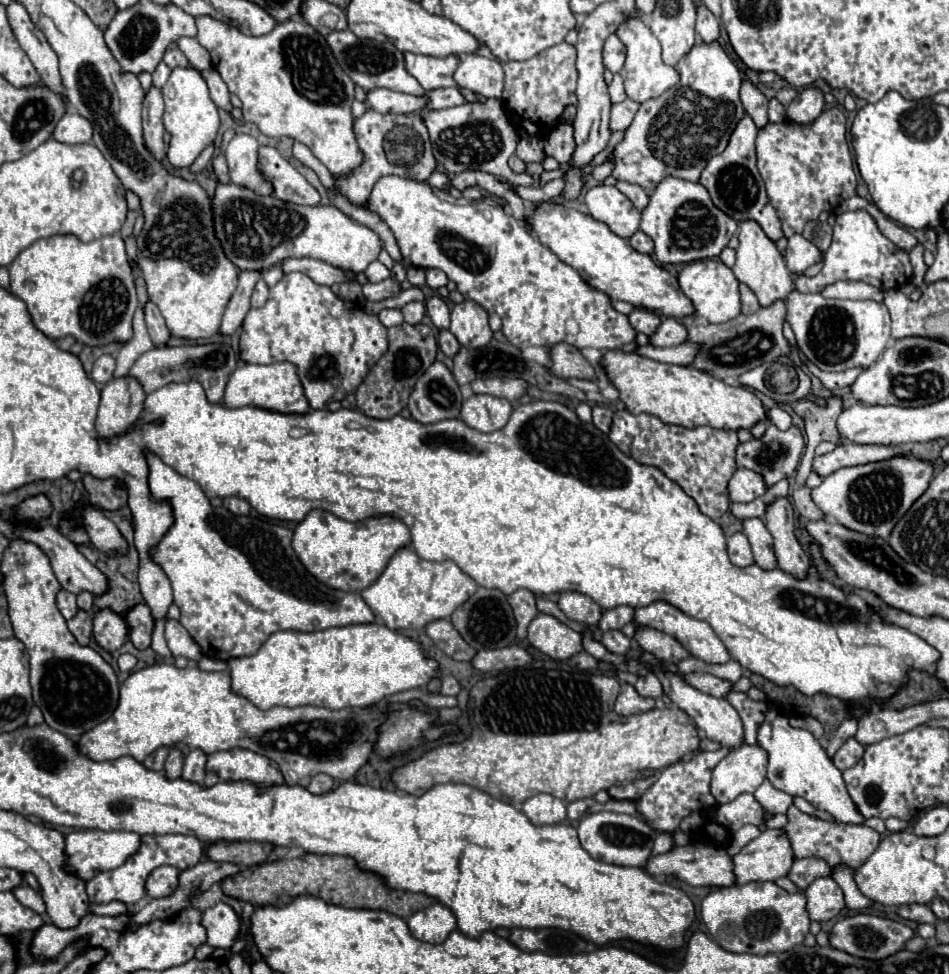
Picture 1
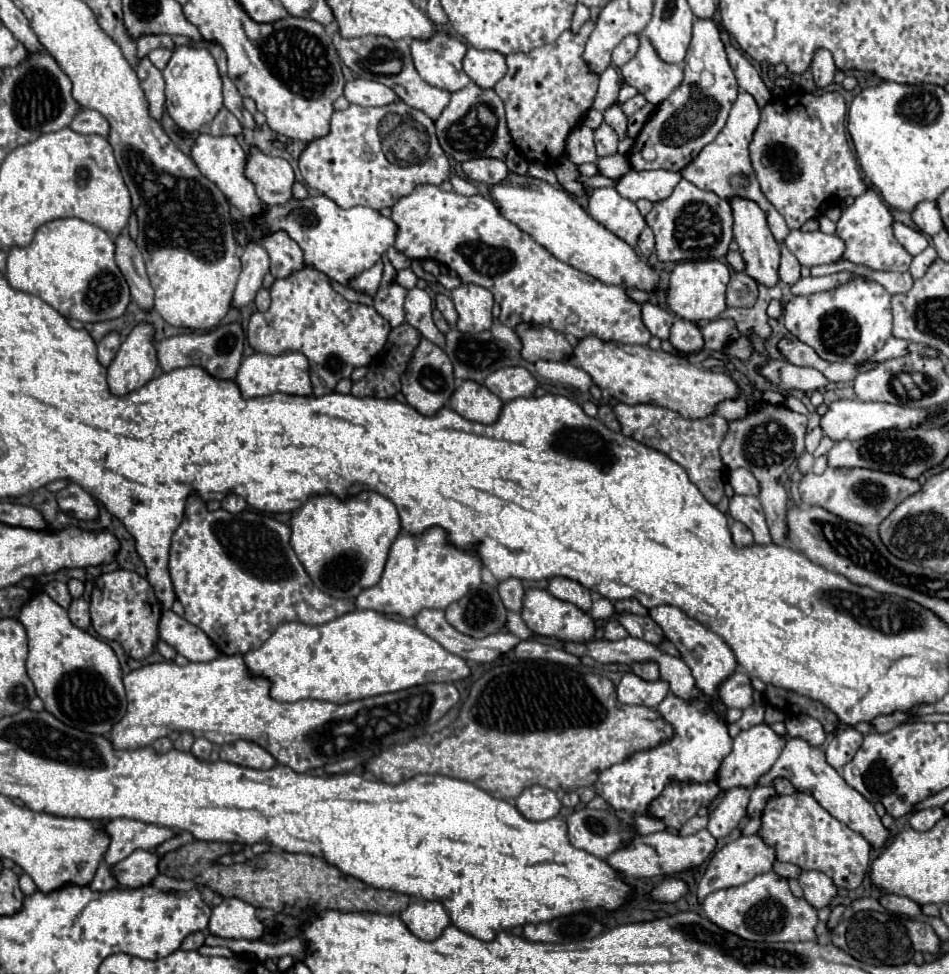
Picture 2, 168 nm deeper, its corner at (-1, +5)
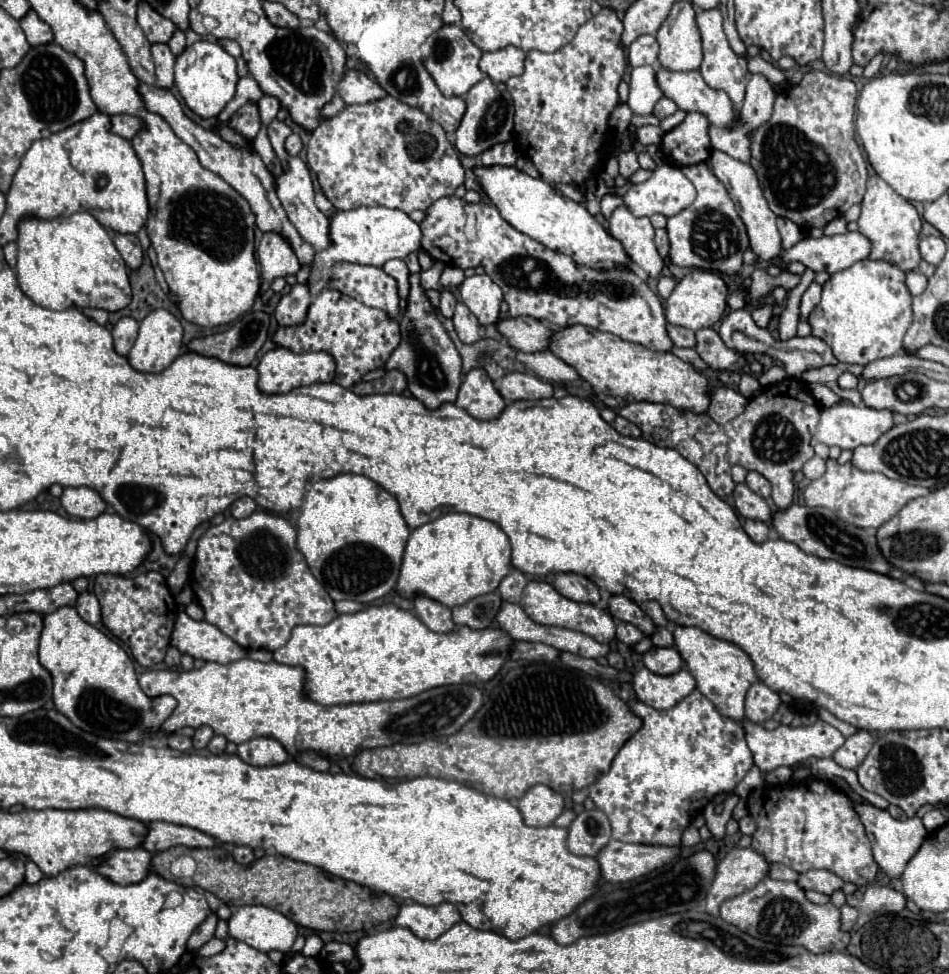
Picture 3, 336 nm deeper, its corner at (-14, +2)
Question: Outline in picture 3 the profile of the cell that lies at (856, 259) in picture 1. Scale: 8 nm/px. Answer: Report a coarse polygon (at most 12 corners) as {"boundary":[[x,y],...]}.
{"boundary":[[880,176],[858,218],[870,260],[918,270],[920,216]]}

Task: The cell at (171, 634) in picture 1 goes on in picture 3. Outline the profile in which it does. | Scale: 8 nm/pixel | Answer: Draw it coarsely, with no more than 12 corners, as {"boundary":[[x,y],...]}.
{"boundary":[[178,614],[170,644],[228,664],[246,650],[216,626]]}

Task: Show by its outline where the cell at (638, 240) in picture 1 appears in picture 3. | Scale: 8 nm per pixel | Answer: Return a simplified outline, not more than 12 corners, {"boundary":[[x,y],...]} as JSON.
{"boundary":[[656,230],[656,248],[668,256],[670,242],[666,230]]}

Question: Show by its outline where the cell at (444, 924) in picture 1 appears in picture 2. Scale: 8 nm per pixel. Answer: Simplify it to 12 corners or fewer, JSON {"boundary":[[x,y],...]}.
{"boundary":[[415,899],[401,913],[413,935],[437,939],[451,925],[439,901]]}

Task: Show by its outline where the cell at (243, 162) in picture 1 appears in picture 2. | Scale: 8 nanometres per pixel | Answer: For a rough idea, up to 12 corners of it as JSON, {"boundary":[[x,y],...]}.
{"boundary":[[251,149],[245,175],[267,205],[293,199],[295,171]]}

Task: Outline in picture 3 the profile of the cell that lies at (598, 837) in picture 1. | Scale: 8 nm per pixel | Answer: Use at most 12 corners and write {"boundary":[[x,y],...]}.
{"boundary":[[598,808],[580,812],[568,850],[596,856],[610,842],[610,822]]}

